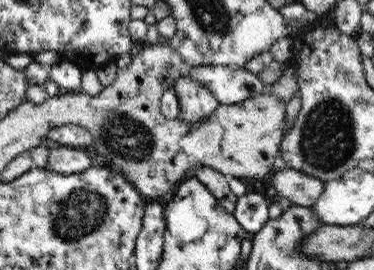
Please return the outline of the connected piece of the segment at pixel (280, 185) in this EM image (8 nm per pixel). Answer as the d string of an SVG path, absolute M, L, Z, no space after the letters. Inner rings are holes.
M292 168L274 170L268 185L280 198L289 199L293 204L310 207L322 194L325 182Z

